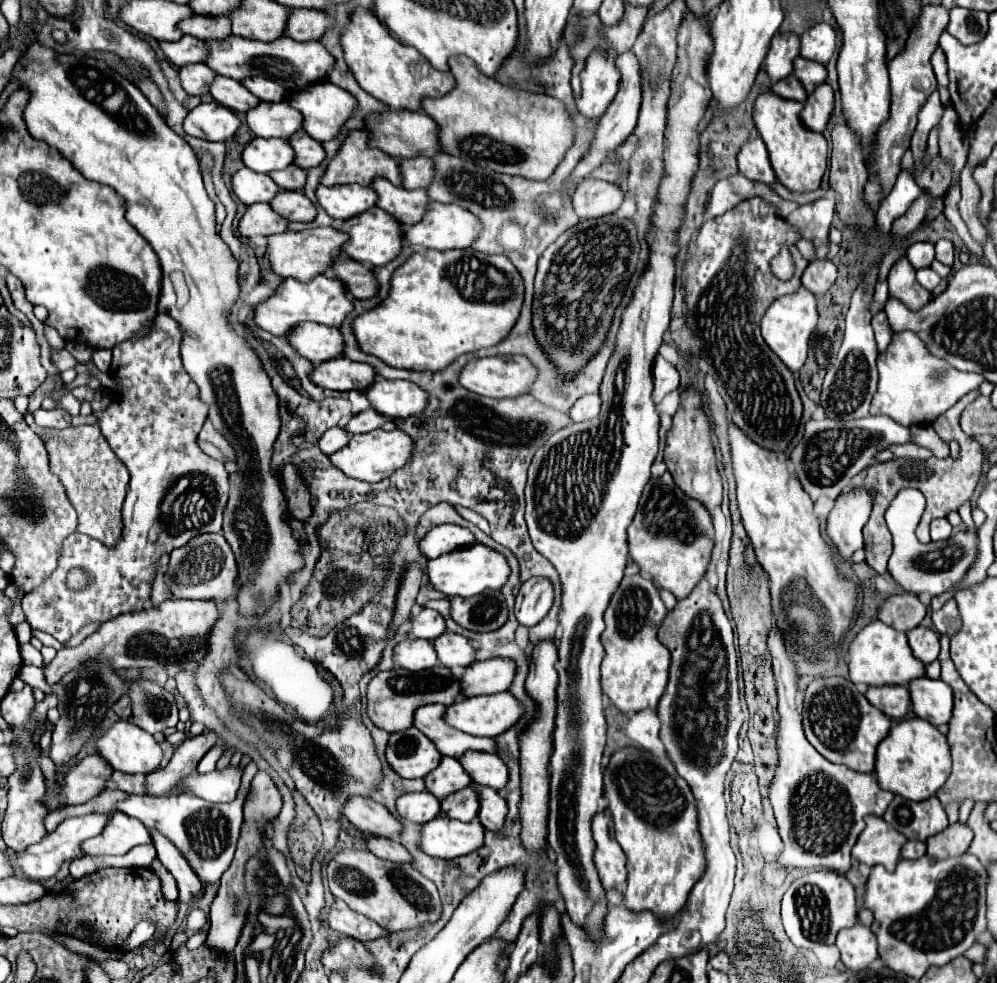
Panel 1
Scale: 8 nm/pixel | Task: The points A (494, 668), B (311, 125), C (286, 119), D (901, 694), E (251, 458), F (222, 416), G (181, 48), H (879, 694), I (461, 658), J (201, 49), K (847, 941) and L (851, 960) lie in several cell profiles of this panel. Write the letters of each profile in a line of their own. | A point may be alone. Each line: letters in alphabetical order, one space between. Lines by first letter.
A
B
C
D H
E F
G J
I
K L

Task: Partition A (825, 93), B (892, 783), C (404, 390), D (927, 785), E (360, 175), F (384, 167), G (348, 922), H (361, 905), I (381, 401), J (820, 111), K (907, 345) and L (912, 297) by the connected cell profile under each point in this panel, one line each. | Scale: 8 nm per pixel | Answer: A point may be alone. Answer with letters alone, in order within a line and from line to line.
A J
B D
C I
E F
G
H
K
L

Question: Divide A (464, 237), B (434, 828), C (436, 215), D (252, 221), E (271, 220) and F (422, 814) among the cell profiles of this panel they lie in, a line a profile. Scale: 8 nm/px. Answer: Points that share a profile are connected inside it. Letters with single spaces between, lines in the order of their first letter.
A C
B
D E
F

